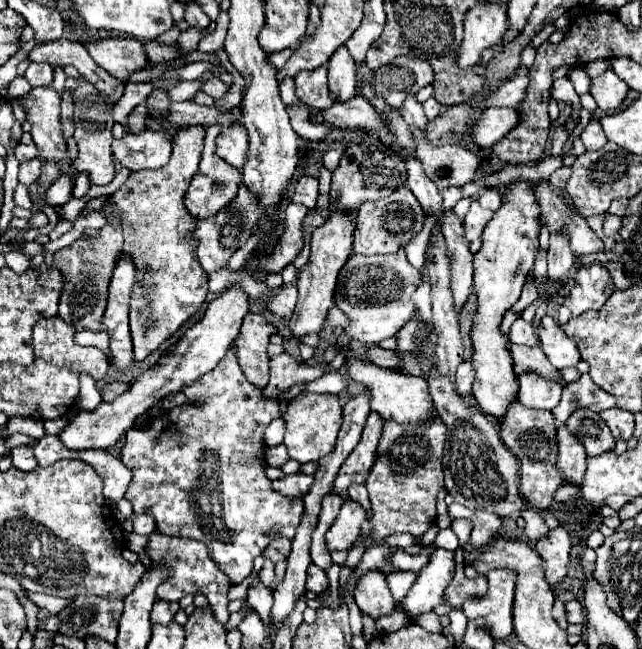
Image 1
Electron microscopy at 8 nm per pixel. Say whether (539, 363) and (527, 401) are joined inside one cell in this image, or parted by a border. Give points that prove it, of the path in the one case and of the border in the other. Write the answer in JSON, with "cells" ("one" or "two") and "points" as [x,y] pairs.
{"cells":"two","points":[[518,376],[523,372],[531,370],[531,372],[539,373],[544,377],[555,379],[563,386]]}

